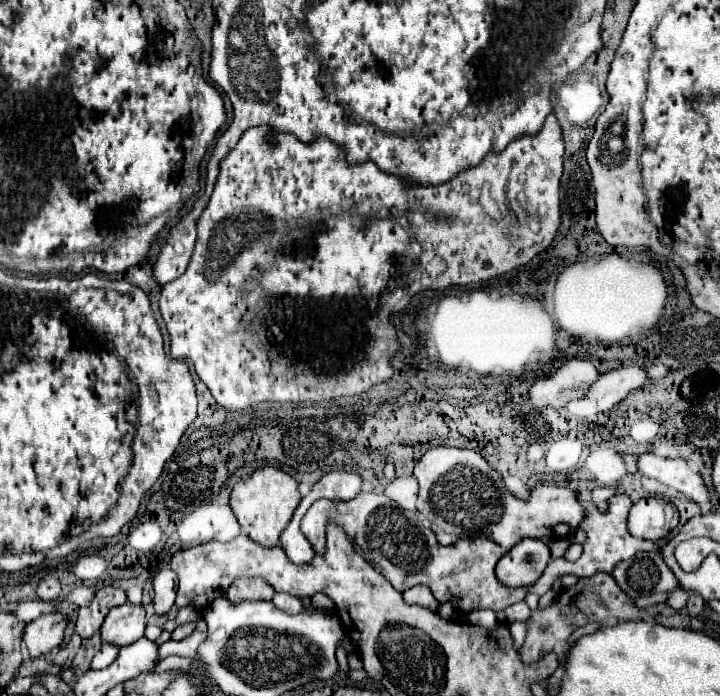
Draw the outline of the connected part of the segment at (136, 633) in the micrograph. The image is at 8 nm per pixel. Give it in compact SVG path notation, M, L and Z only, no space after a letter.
M123 604L109 610L103 626L101 638L113 642L115 646L129 646L143 636L145 630L145 608L139 604Z

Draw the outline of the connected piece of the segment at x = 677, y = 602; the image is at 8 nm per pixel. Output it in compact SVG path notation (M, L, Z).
M679 587L669 594L666 604L675 610L681 610L686 607L687 598L687 592Z

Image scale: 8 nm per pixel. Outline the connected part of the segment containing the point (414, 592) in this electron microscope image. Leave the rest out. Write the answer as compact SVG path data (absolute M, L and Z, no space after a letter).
M427 586L409 588L409 590L403 592L403 596L405 596L405 602L407 602L407 604L419 604L419 606L425 606L425 608L429 608L429 610L437 610L437 606L439 606Z

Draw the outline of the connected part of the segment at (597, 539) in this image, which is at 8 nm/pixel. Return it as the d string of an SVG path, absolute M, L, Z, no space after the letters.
M615 494L615 496L611 496L607 500L607 510L605 512L599 512L599 508L591 500L585 500L585 498L579 498L579 504L585 510L585 516L583 516L579 528L585 530L585 534L587 534L585 542L583 542L582 556L577 562L551 560L551 564L547 566L547 570L543 572L543 576L533 586L527 588L525 602L529 604L531 610L537 608L539 598L551 588L553 578L557 578L557 574L575 574L575 576L583 578L583 576L593 576L595 572L613 572L615 564L619 564L621 560L627 560L627 558L635 556L637 552L657 552L657 554L661 554L661 550L651 540L641 540L641 538L635 538L635 536L629 534L629 530L627 530L627 512L633 506L633 502L629 500L627 494Z

